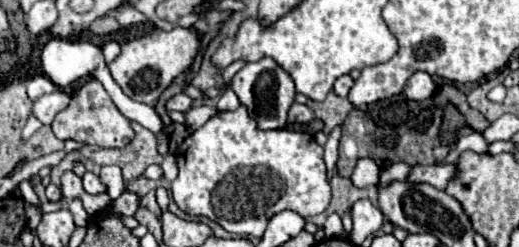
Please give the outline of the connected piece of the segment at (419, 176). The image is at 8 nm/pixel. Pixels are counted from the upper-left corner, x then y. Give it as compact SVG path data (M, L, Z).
M447 164L447 166L411 166L411 172L407 176L409 182L413 184L431 184L433 188L443 190L445 184L455 176L455 164Z

